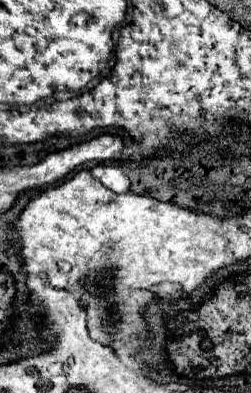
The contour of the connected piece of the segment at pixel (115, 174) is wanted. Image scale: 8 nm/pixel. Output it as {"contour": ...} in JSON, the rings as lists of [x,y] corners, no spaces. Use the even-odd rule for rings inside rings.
{"contour":[[[104,163],[104,165],[98,165],[90,171],[96,179],[100,179],[102,183],[106,183],[108,189],[116,191],[116,193],[126,193],[130,189],[130,179],[128,175],[116,167],[116,165],[110,165],[110,163]]]}

